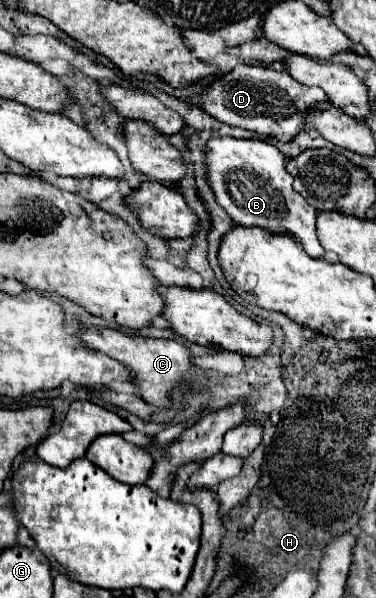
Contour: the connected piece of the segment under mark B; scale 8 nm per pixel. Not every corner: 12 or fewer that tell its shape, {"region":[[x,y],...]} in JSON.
{"region":[[207,141],[217,203],[327,259],[317,211],[267,141]]}

